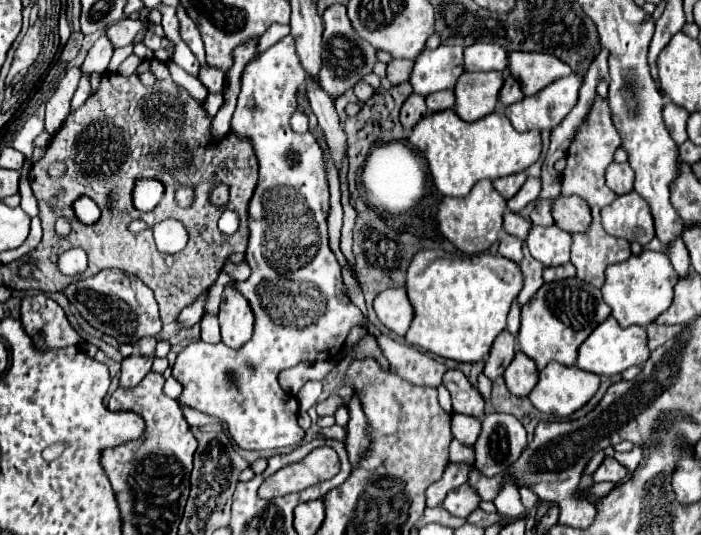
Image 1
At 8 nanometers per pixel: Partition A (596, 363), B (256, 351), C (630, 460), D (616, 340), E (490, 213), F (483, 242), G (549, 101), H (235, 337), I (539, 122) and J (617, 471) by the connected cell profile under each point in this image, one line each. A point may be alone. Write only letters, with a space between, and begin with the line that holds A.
A D
B
C
E F
G I
H
J

